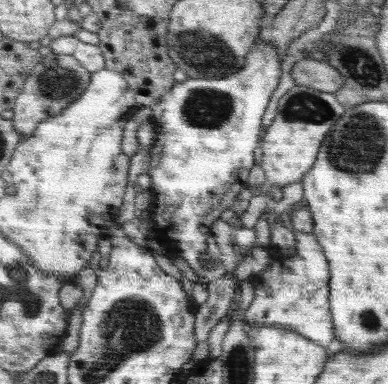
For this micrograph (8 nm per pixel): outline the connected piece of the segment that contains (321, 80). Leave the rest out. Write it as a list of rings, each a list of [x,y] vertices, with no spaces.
[[[311,58],[297,61],[291,71],[296,85],[303,85],[321,92],[335,93],[344,88],[344,76],[337,68]]]

